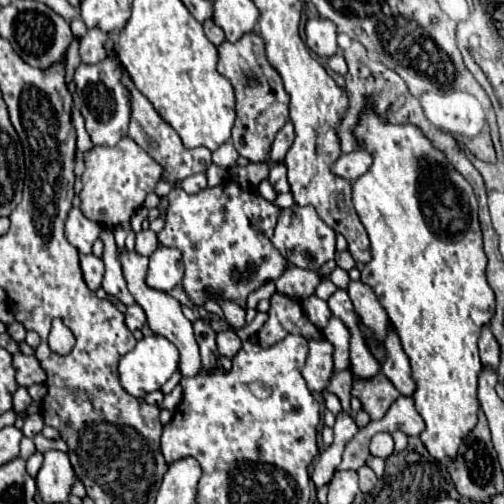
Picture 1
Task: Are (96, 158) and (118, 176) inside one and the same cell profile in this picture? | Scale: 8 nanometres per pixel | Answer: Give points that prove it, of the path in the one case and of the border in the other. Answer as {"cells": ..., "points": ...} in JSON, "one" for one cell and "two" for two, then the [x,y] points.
{"cells":"one","points":[[94,159],[114,169]]}

